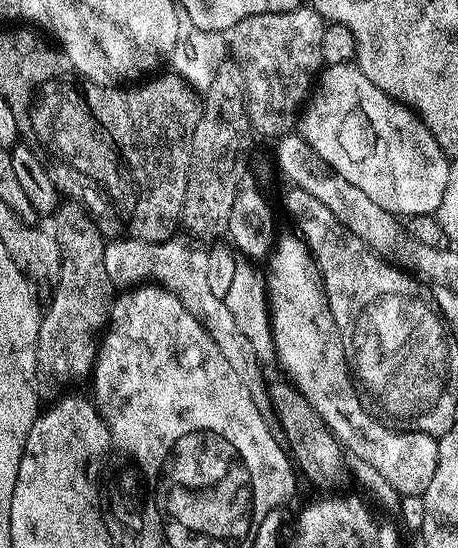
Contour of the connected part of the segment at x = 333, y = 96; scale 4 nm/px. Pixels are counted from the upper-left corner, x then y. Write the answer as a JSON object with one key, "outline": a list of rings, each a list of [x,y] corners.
{"outline":[[[350,62],[332,63],[322,68],[310,92],[309,102],[302,108],[303,124],[299,131],[303,134],[308,149],[325,166],[332,167],[345,182],[352,183],[370,206],[379,207],[396,217],[421,215],[428,210],[427,190],[431,187],[427,180],[427,163],[423,160],[422,153],[415,148],[414,141],[399,128],[391,107],[393,108],[393,101],[390,97],[374,87],[360,73],[358,66]]]}

